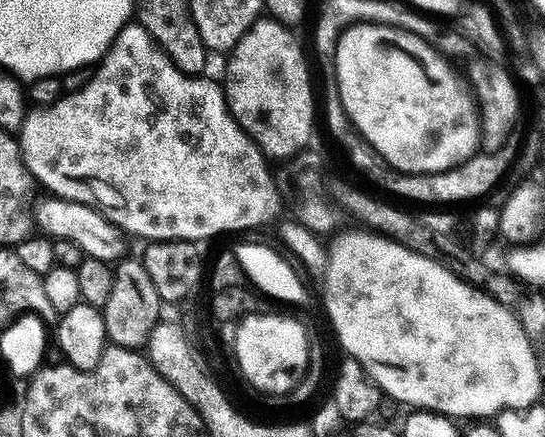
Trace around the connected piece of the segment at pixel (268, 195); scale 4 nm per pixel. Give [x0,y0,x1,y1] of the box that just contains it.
[17,23,280,243]

